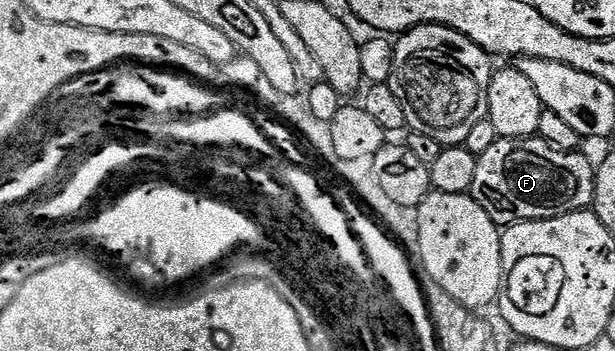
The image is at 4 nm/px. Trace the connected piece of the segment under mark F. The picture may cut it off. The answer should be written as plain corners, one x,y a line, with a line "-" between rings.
539,137
497,138
496,143
477,158
470,194
497,225
553,219
566,213
587,211
594,197
596,167
580,154
579,150
559,151

